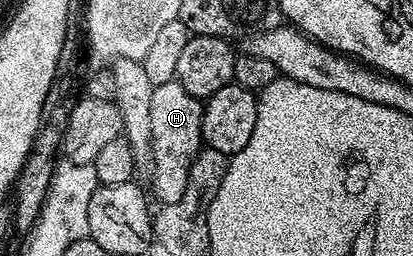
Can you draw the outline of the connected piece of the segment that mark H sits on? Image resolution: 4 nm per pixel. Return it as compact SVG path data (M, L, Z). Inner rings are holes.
M177 80L154 86L152 99L150 100L150 114L152 116L152 171L149 176L149 182L151 182L152 189L150 189L150 192L153 194L153 197L153 192L155 192L155 197L159 200L158 204L160 206L177 203L177 199L181 199L181 195L185 195L185 187L189 179L189 167L203 145L203 132L201 131L203 106L204 102L200 98L189 95L189 91L185 91L185 87L181 87L181 83Z

